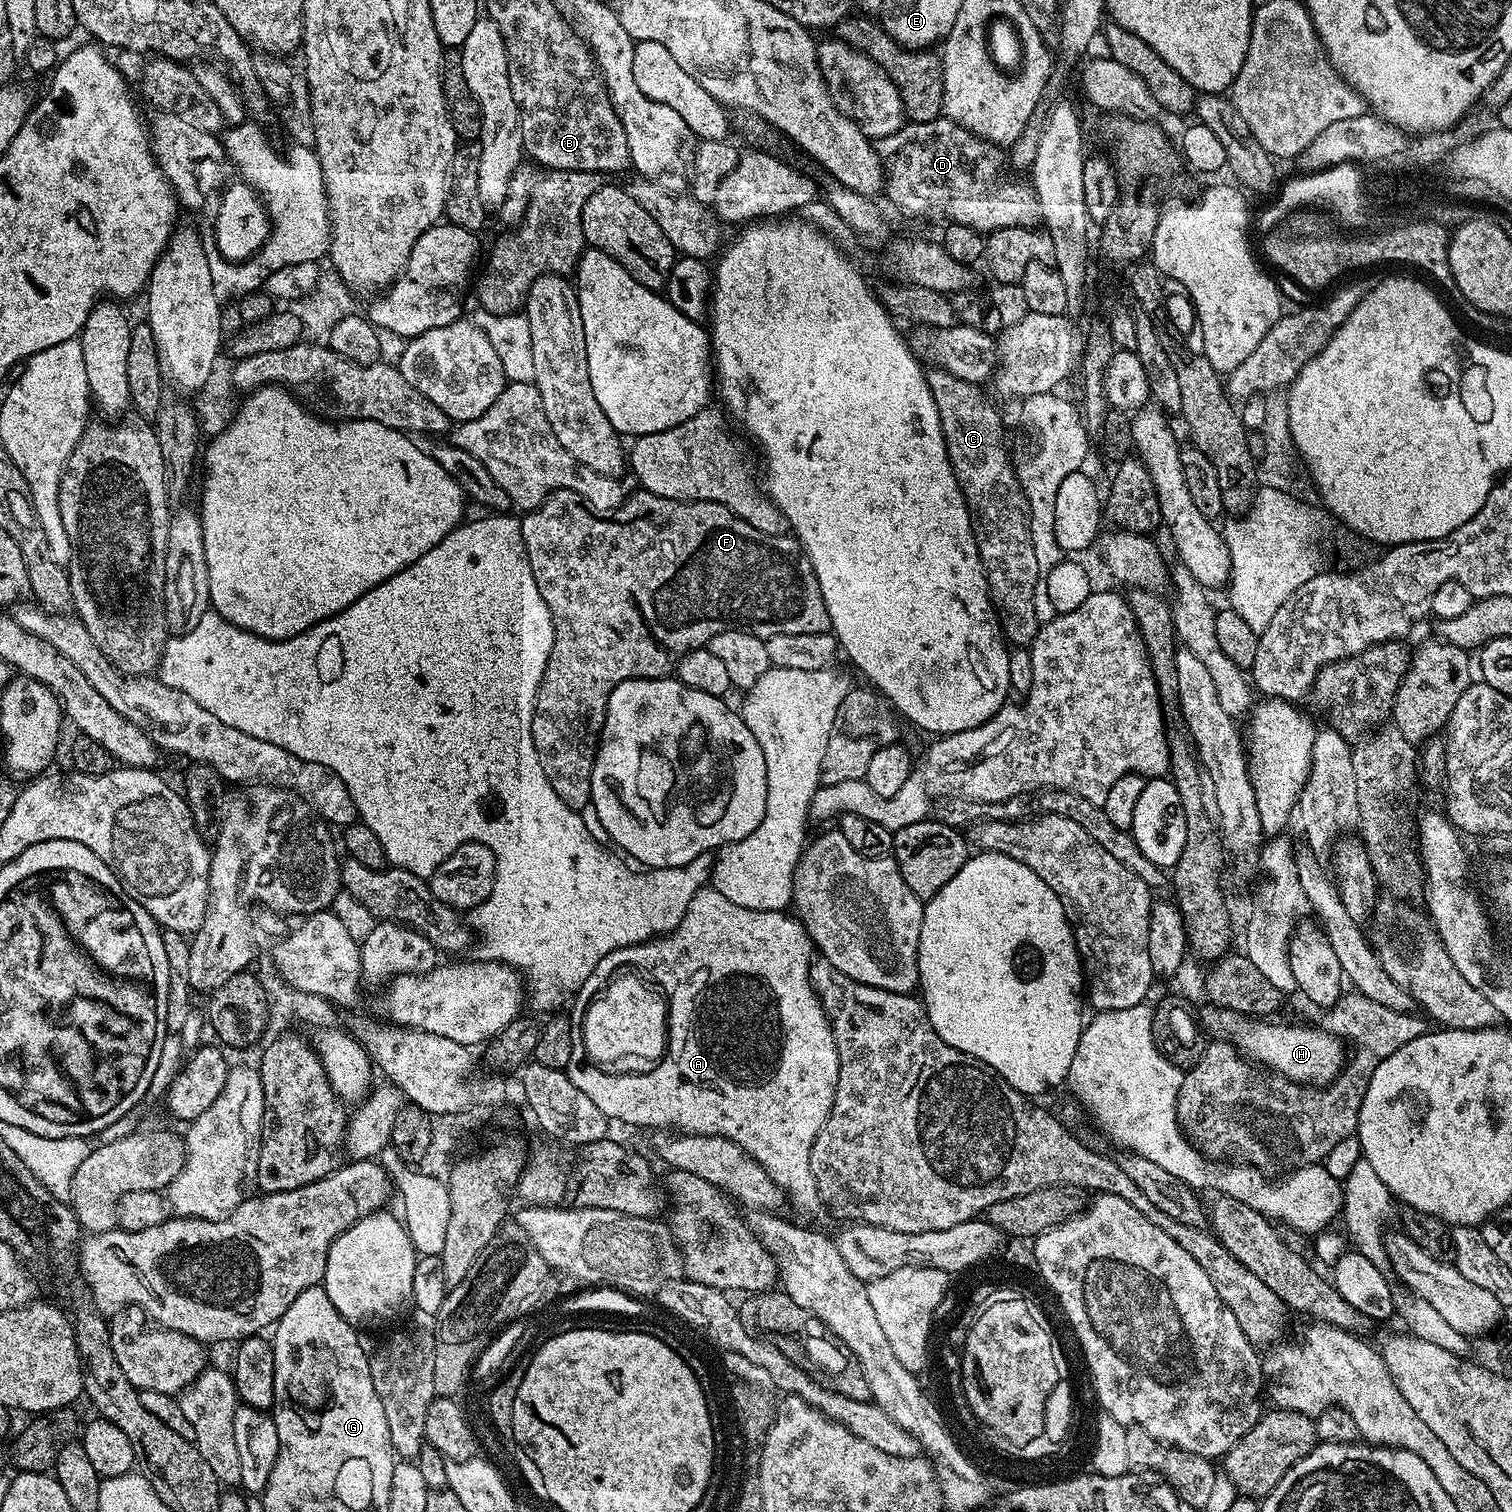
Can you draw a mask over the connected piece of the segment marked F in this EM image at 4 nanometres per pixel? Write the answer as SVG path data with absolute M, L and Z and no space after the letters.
M559 488L538 505L537 508L523 513L520 529L524 539L524 551L528 554L528 565L534 574L534 582L538 582L538 594L546 602L554 622L554 646L550 650L550 658L546 662L546 670L542 674L542 682L538 686L534 718L532 719L532 741L534 750L538 750L538 762L542 762L542 770L554 786L554 794L566 802L566 806L577 810L589 807L592 799L592 767L596 761L596 750L600 732L604 729L604 715L608 709L608 699L618 686L627 680L637 678L664 678L673 671L674 656L660 640L669 640L672 644L688 644L692 648L711 645L714 637L724 631L726 626L735 626L741 630L751 630L761 638L774 634L818 634L831 629L830 614L826 610L826 602L822 598L822 590L812 569L812 564L804 555L800 541L791 535L767 536L756 528L751 528L746 521L738 518L726 506L709 500L675 500L662 498L653 492L636 490L624 503L611 514L597 514L592 511L587 500L573 488Z

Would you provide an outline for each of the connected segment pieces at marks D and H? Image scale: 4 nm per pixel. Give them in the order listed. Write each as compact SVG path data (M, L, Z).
M947 118L925 124L908 122L894 134L879 137L874 147L884 163L886 196L888 192L889 198L912 216L937 216L948 224L961 224L985 234L1003 228L1037 227L1041 223L1040 207L1031 183L1027 179L1015 180L1012 176L1004 176L1006 156L1002 148L984 140L971 127L960 124Z
M1215 1006L1209 1007L1209 1009L1209 1012L1202 1016L1202 1024L1209 1033L1213 1032L1211 1034L1213 1037L1227 1040L1249 1060L1269 1070L1274 1070L1278 1075L1286 1077L1287 1080L1312 1086L1327 1086L1344 1071L1346 1063L1345 1041L1332 1032L1325 1032L1323 1027L1303 1028L1300 1024L1268 1024L1272 1022L1264 1018L1253 1018L1242 1013L1232 1012L1229 1009Z

